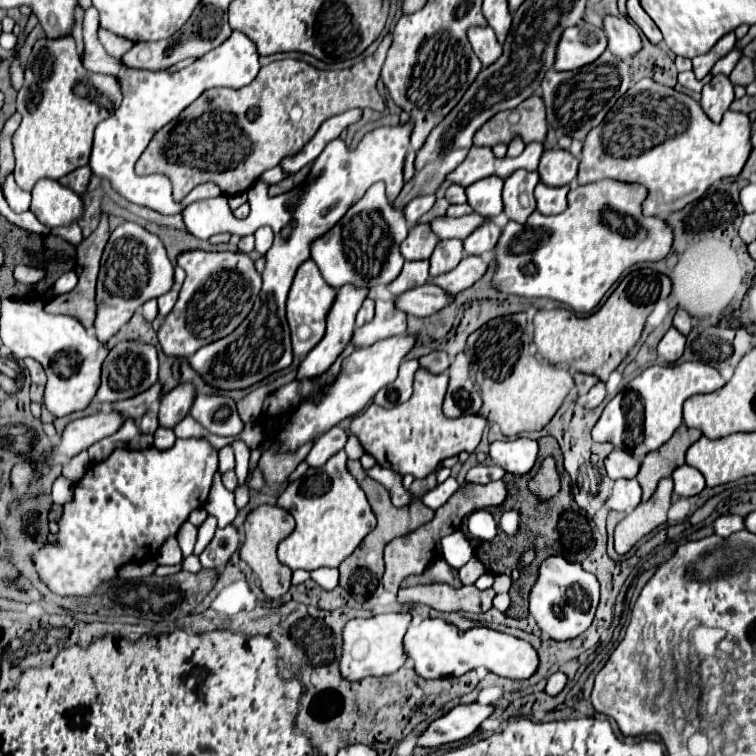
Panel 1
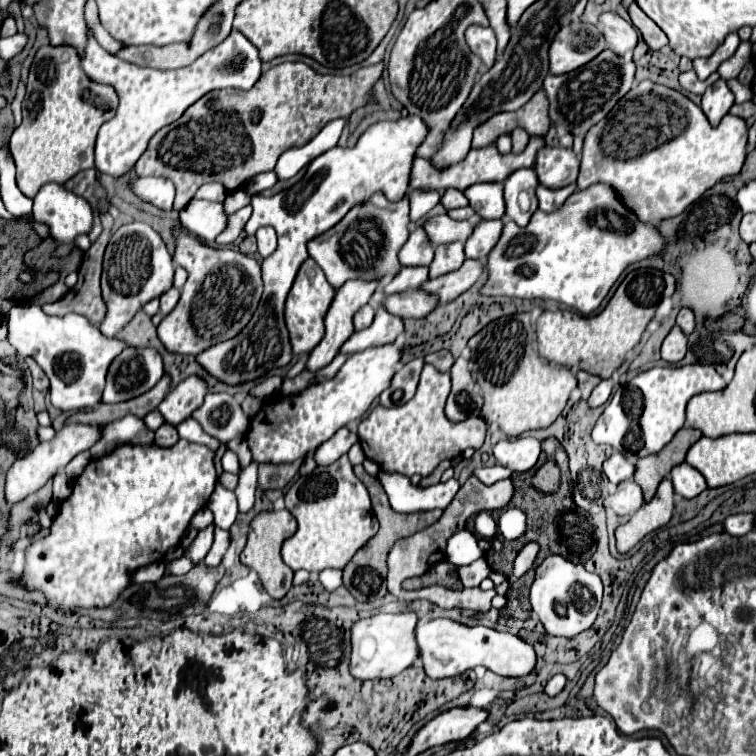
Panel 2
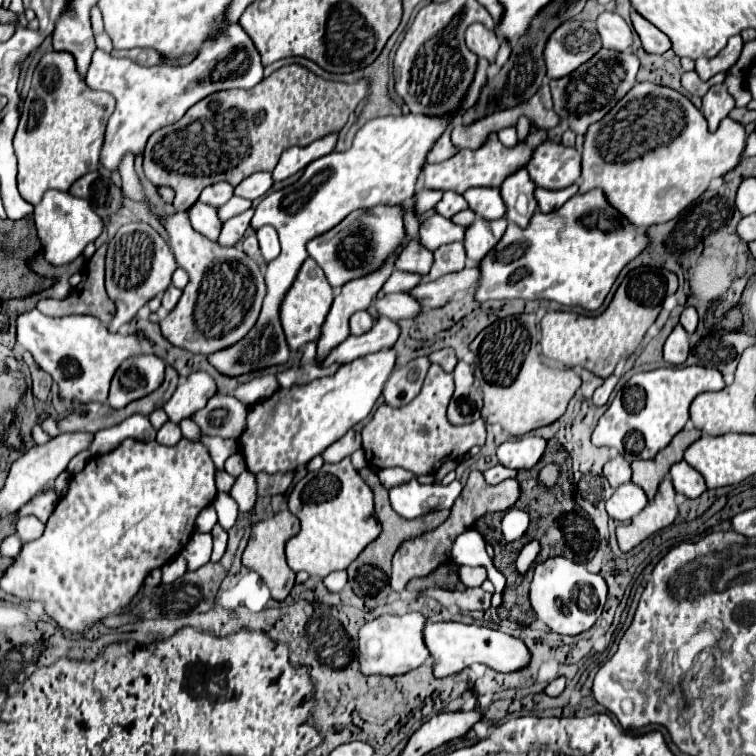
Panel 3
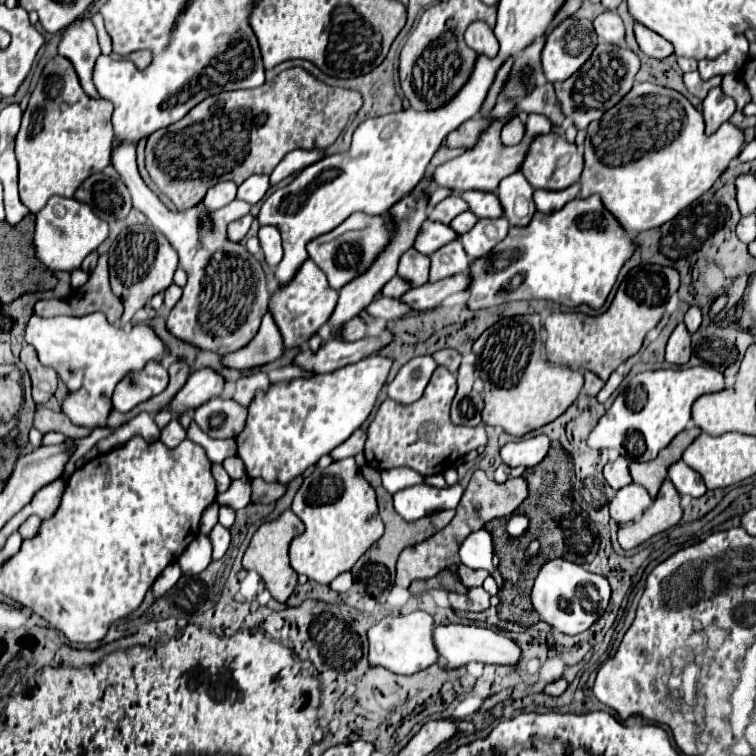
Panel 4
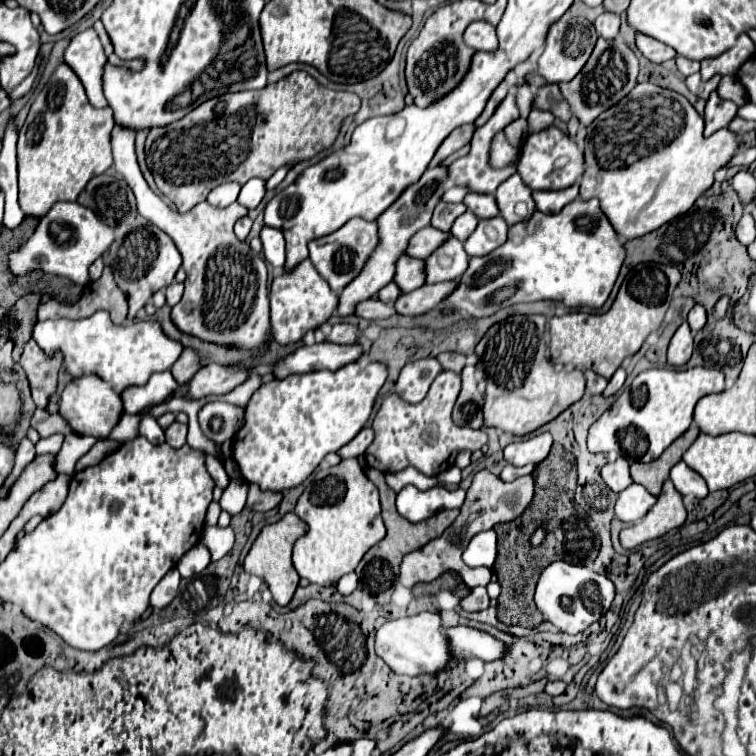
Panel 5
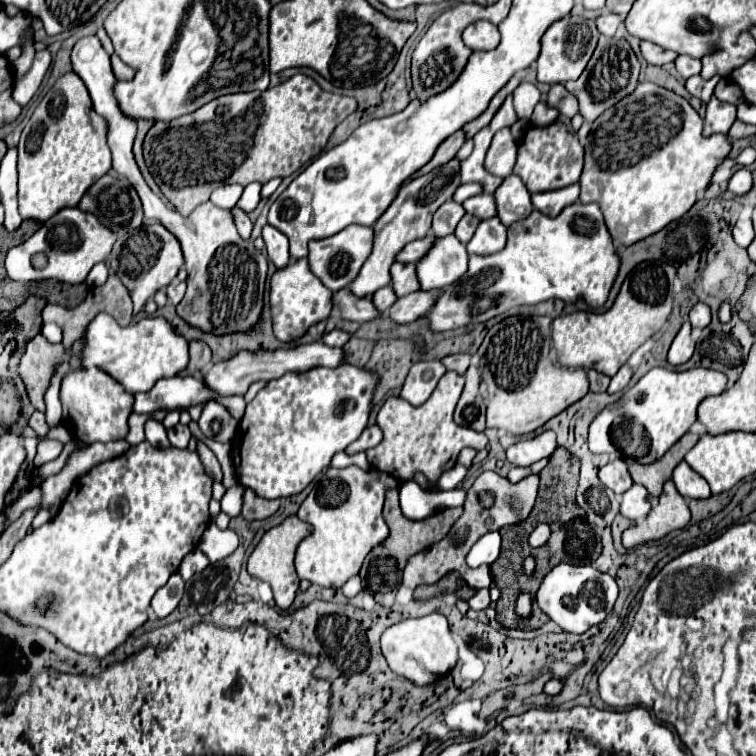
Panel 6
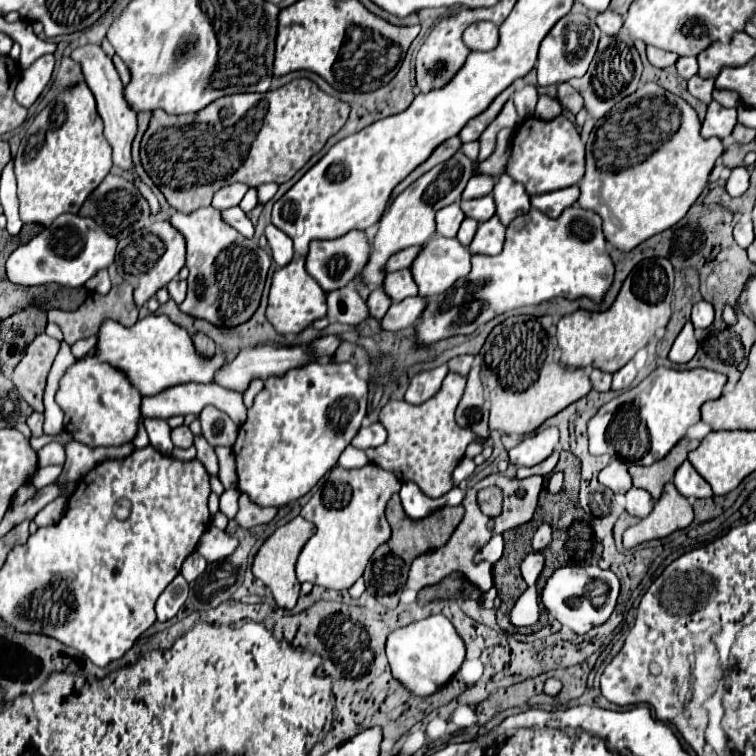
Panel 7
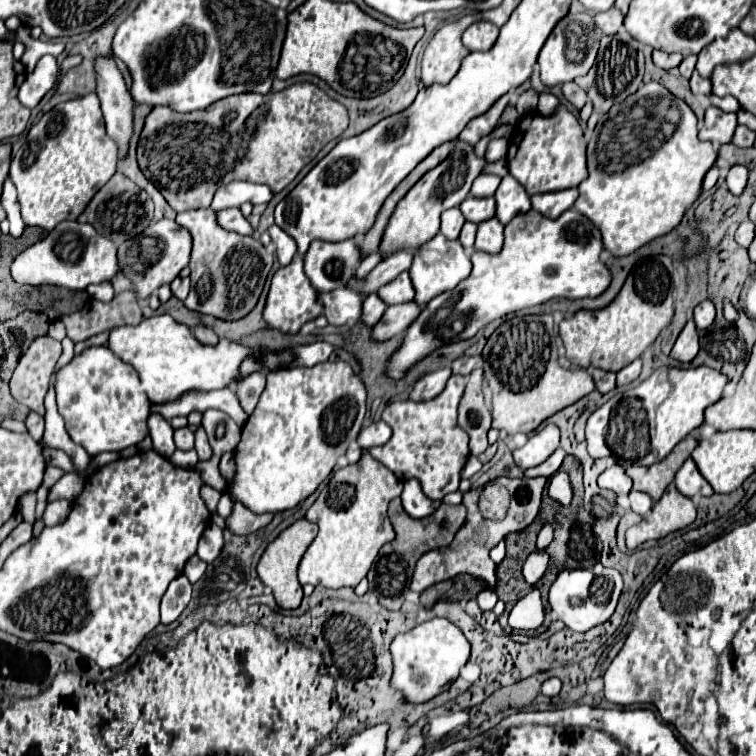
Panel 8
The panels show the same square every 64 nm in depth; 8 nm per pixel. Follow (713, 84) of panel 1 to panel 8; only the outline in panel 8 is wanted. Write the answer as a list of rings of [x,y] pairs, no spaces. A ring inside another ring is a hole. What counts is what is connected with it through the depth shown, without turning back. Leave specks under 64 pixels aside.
[[[710,106],[706,110],[706,120],[698,138],[702,142],[714,142],[722,146],[732,140],[734,130],[736,130],[736,114],[724,114],[722,110]]]

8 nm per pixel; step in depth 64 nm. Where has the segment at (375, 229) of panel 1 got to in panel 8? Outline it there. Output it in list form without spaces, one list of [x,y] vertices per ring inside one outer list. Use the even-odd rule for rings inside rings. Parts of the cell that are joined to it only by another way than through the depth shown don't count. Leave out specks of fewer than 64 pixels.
[[[314,240],[304,256],[304,272],[318,292],[330,292],[344,286],[352,278],[360,260],[362,254],[356,240]]]

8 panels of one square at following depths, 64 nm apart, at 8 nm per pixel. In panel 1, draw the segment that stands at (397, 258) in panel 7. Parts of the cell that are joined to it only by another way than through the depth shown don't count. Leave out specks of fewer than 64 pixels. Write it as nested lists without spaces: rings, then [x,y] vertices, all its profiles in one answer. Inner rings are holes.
[[[470,214],[470,216],[462,216],[462,218],[440,216],[430,222],[430,228],[440,240],[448,240],[448,238],[466,240],[482,222],[484,222],[484,218],[480,214]]]

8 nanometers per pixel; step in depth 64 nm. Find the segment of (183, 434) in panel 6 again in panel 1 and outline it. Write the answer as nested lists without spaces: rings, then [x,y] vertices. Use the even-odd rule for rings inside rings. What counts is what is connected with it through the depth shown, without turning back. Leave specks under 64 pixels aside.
[[[158,428],[154,432],[154,446],[158,450],[166,450],[166,448],[172,448],[176,442],[176,434],[172,428]]]

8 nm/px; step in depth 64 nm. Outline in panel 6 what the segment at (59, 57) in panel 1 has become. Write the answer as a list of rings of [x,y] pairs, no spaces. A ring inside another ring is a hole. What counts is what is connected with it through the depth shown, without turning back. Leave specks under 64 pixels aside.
[[[70,72],[58,78],[54,88],[40,100],[32,118],[22,130],[22,138],[18,144],[18,200],[20,200],[20,216],[24,220],[46,222],[62,208],[76,208],[86,194],[86,190],[102,178],[112,166],[110,148],[106,144],[106,122],[100,118],[94,108],[86,86],[82,80]]]

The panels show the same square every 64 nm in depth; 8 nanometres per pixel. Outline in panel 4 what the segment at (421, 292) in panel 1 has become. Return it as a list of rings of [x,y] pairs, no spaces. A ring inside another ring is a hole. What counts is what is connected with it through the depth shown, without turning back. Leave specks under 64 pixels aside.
[[[376,296],[374,302],[370,302],[370,306],[364,308],[364,312],[374,318],[382,318],[382,320],[398,320],[404,314],[408,314],[410,310],[406,310],[406,306],[402,306],[400,300]]]

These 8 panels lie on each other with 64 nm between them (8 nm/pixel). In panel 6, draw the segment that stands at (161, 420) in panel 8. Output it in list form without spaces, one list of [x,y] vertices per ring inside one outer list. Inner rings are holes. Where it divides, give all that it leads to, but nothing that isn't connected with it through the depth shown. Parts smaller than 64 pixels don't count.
[[[150,418],[150,420],[146,422],[146,440],[148,440],[154,448],[170,448],[170,446],[172,446],[170,440],[168,440],[168,436],[166,436],[164,424],[158,422],[158,420],[154,420],[154,418]]]

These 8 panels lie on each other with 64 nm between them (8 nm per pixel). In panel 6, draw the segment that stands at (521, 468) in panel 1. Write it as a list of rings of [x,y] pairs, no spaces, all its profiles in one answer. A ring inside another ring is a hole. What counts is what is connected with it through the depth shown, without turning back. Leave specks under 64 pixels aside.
[[[544,430],[538,436],[532,438],[524,438],[518,444],[510,446],[506,450],[508,462],[514,466],[532,466],[534,462],[542,460],[542,458],[550,458],[552,452],[556,450],[556,432],[552,430]]]

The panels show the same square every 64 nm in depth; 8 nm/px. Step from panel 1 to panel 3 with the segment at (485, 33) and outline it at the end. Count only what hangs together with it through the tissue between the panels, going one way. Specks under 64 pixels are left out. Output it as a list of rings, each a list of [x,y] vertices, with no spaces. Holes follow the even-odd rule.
[[[472,24],[466,30],[466,46],[476,56],[494,62],[498,48],[500,48],[500,40],[496,38],[494,30],[488,30],[484,24]]]

